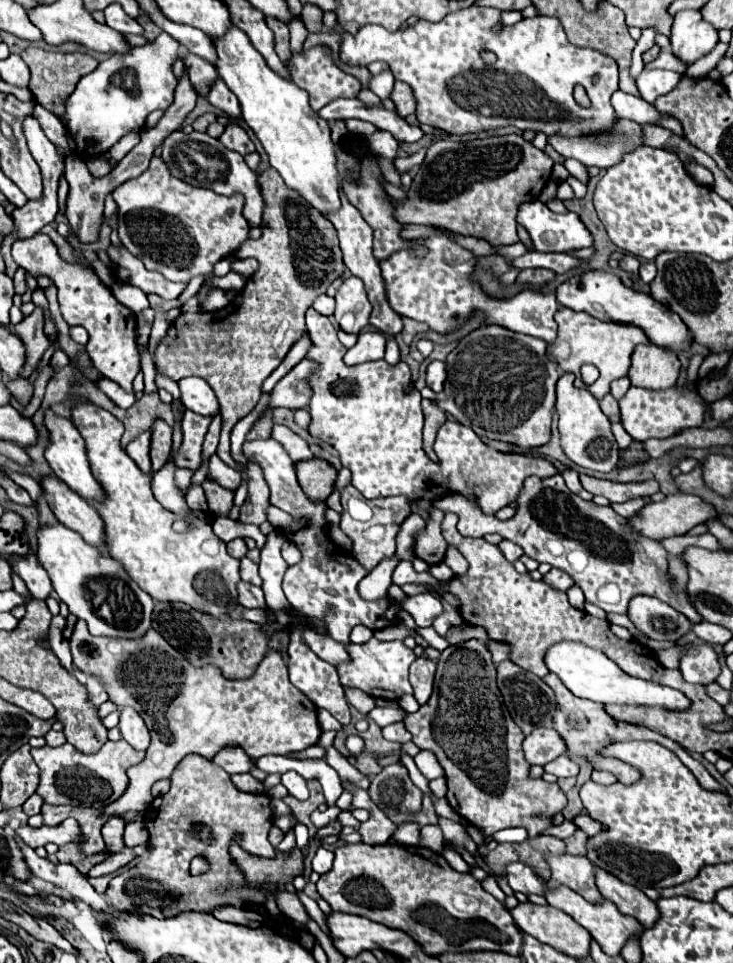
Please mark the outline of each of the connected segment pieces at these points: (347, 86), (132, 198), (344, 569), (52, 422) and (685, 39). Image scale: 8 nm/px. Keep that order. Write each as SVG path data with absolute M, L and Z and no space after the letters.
M315 45L309 51L301 51L301 53L293 53L289 57L289 71L293 77L293 83L301 89L305 89L309 93L309 103L315 111L319 111L323 105L331 103L334 99L340 97L357 97L361 91L361 83L345 73L331 55L331 47L325 45Z
M153 155L149 169L143 175L119 185L119 189L115 189L111 195L117 203L117 231L125 249L131 251L131 255L139 257L147 269L159 271L171 281L189 283L189 279L197 275L209 275L217 261L235 253L249 237L251 227L241 213L241 197L215 195L215 191L199 189L181 179L175 179L167 171L167 165L163 165L163 159L159 159L159 155Z
M275 439L245 441L243 455L247 455L249 459L255 459L255 463L259 463L259 467L263 469L263 477L271 489L271 505L293 515L295 521L293 521L293 527L287 529L287 533L301 529L301 537L289 537L289 539L301 549L303 559L297 565L291 565L283 579L283 591L295 609L303 611L307 617L323 619L329 629L329 635L343 645L351 643L349 635L355 625L365 625L373 631L383 629L383 627L395 623L399 609L405 609L407 613L411 613L417 627L429 627L433 623L433 619L443 613L441 599L433 597L431 593L407 597L403 603L399 603L395 607L389 603L389 599L381 599L381 601L361 599L357 593L357 583L361 581L361 577L367 575L367 571L363 567L359 567L357 559L345 557L343 549L339 553L339 547L337 547L337 553L335 553L335 545L327 537L327 523L323 517L325 503L311 501L301 491L297 477L295 477L295 469L293 469L295 461L287 455L283 445L277 443Z
M47 411L45 413L45 425L51 433L51 443L45 451L45 457L51 465L51 469L55 471L55 475L65 481L79 497L83 497L85 501L105 501L105 493L101 489L101 485L97 483L95 475L91 473L91 463L87 459L87 451L85 451L85 441L81 439L77 427L69 421L69 419L63 419L59 415L55 415L53 411Z
M679 11L671 27L671 51L677 59L691 65L717 45L717 29L699 11Z

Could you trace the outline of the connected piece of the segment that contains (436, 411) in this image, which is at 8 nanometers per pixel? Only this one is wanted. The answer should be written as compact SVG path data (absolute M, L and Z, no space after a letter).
M423 399L423 413L425 413L425 427L423 427L423 449L425 453L435 459L435 451L433 451L433 441L437 435L437 429L447 421L445 411L439 409L437 401L431 399Z

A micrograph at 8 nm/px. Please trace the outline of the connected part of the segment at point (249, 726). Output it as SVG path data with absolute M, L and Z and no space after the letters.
M77 621L75 651L71 653L73 665L101 679L109 699L117 707L131 705L151 733L145 759L127 769L127 791L115 803L103 807L101 817L145 811L153 801L153 783L167 779L175 763L189 753L211 759L225 745L241 745L251 759L259 759L269 753L287 755L289 751L311 747L321 735L317 707L291 687L287 665L277 651L271 651L261 661L253 677L231 681L217 667L193 667L155 629L149 629L141 639L113 639L95 637L87 631L87 623Z

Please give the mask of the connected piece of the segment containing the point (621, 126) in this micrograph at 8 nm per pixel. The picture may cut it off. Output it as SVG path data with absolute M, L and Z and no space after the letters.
M619 119L619 123L605 135L589 135L589 137L549 137L553 149L563 157L573 157L583 165L597 165L599 169L607 169L619 163L625 151L639 147L641 141L641 125L635 121Z

